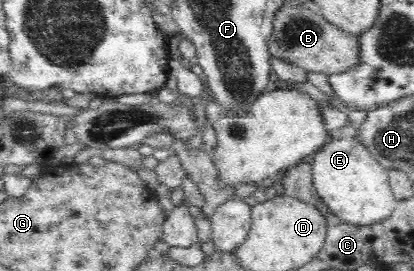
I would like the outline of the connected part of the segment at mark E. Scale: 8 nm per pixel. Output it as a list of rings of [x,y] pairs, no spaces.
[[[357,137],[330,139],[309,161],[316,192],[341,222],[366,226],[392,216],[397,200],[389,184],[389,169],[378,163]]]

